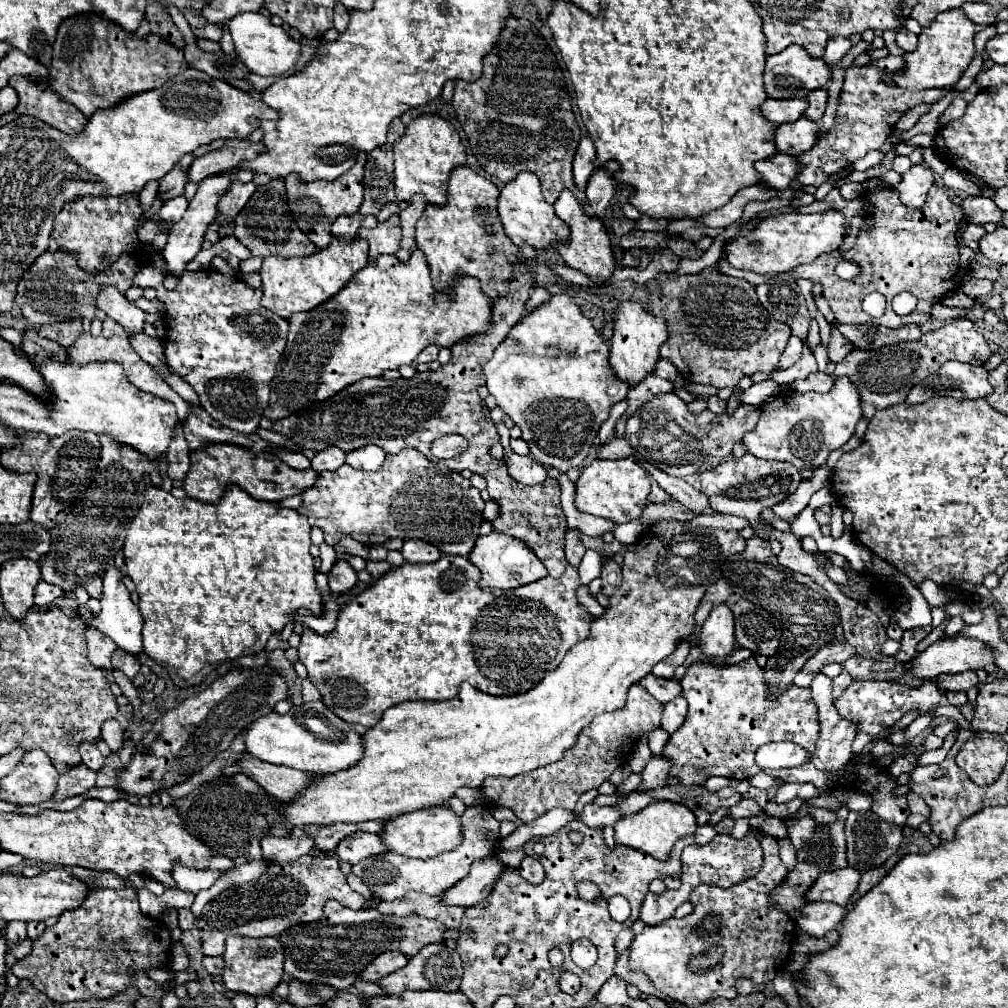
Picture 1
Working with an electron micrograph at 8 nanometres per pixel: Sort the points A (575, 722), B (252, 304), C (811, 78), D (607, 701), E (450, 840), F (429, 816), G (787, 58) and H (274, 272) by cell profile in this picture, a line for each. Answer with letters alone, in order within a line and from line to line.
A D
B
C G
E F
H

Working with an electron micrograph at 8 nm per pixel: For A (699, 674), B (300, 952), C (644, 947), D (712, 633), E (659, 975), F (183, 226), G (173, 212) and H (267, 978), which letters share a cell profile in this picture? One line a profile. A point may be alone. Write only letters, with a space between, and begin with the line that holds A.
A
B
C E
D
F
G
H

